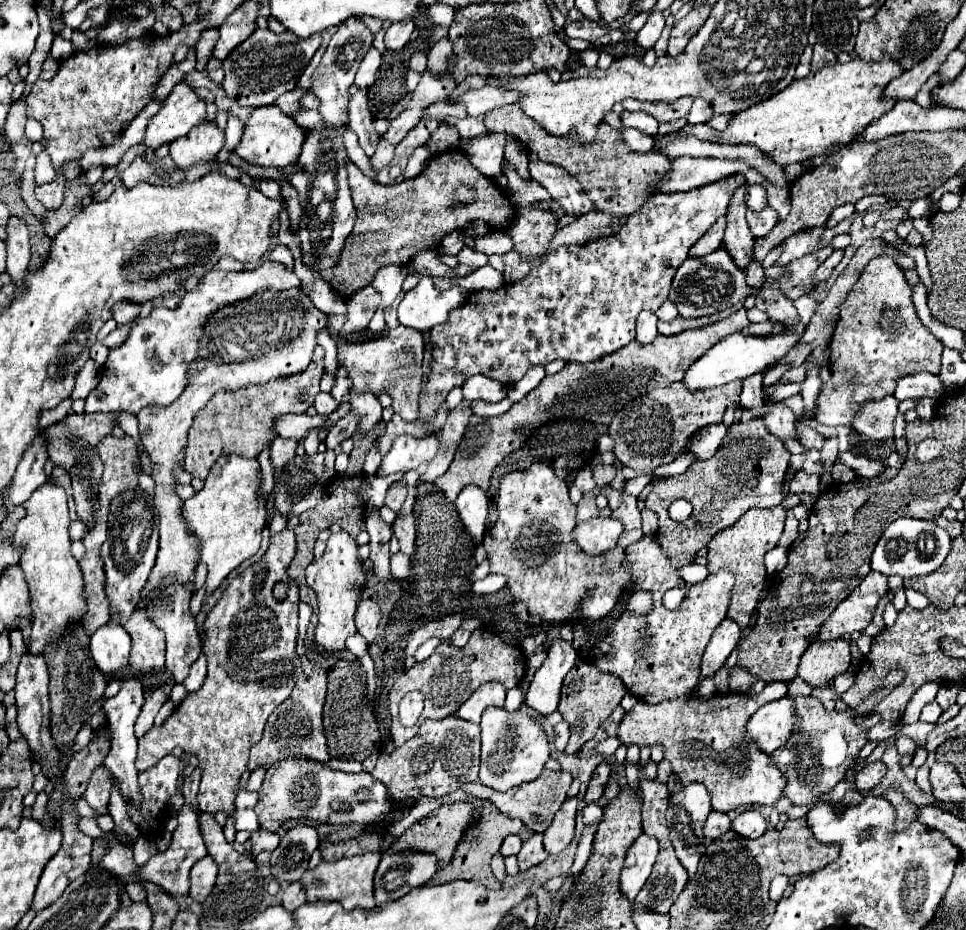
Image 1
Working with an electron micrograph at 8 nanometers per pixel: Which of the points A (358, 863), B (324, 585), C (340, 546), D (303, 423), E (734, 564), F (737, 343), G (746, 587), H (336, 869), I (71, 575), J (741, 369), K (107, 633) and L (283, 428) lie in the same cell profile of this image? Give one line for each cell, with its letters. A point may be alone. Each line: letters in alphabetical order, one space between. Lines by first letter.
A H
B C
D L
E G
F J
I
K

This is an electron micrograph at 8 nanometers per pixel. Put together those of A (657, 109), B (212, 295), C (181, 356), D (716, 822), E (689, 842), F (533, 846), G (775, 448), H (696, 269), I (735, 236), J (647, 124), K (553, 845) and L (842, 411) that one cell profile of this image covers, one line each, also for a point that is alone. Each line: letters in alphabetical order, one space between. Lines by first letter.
A
B C
D
E
F
G
H
I
J
K
L

